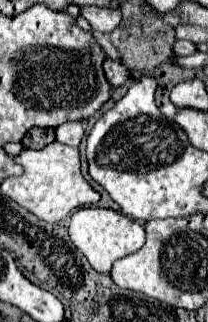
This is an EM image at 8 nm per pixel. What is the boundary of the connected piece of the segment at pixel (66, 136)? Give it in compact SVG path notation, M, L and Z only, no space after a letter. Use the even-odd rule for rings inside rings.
M67 121L57 127L57 141L59 143L79 147L81 139L83 139L83 123L81 121Z

